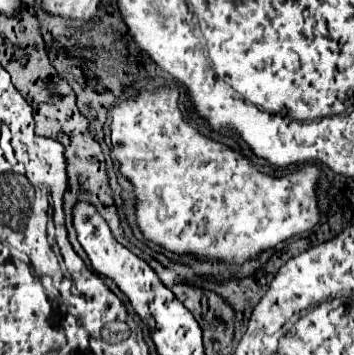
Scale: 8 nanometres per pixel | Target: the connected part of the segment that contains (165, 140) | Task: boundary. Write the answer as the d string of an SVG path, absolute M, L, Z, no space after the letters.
M178 89L140 93L138 97L116 105L110 123L110 149L122 175L126 175L136 187L138 227L142 229L144 239L154 241L172 253L192 253L200 259L218 259L230 265L244 263L260 251L312 229L320 219L314 195L316 179L320 175L316 165L306 165L304 169L280 179L260 173L240 153L200 135L184 121L178 109Z

